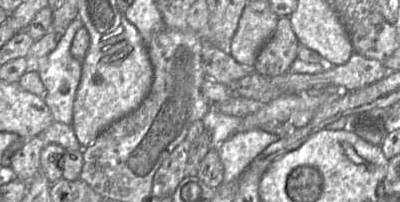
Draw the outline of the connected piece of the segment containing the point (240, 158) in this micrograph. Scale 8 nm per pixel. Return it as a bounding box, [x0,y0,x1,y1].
[217,129,279,184]

